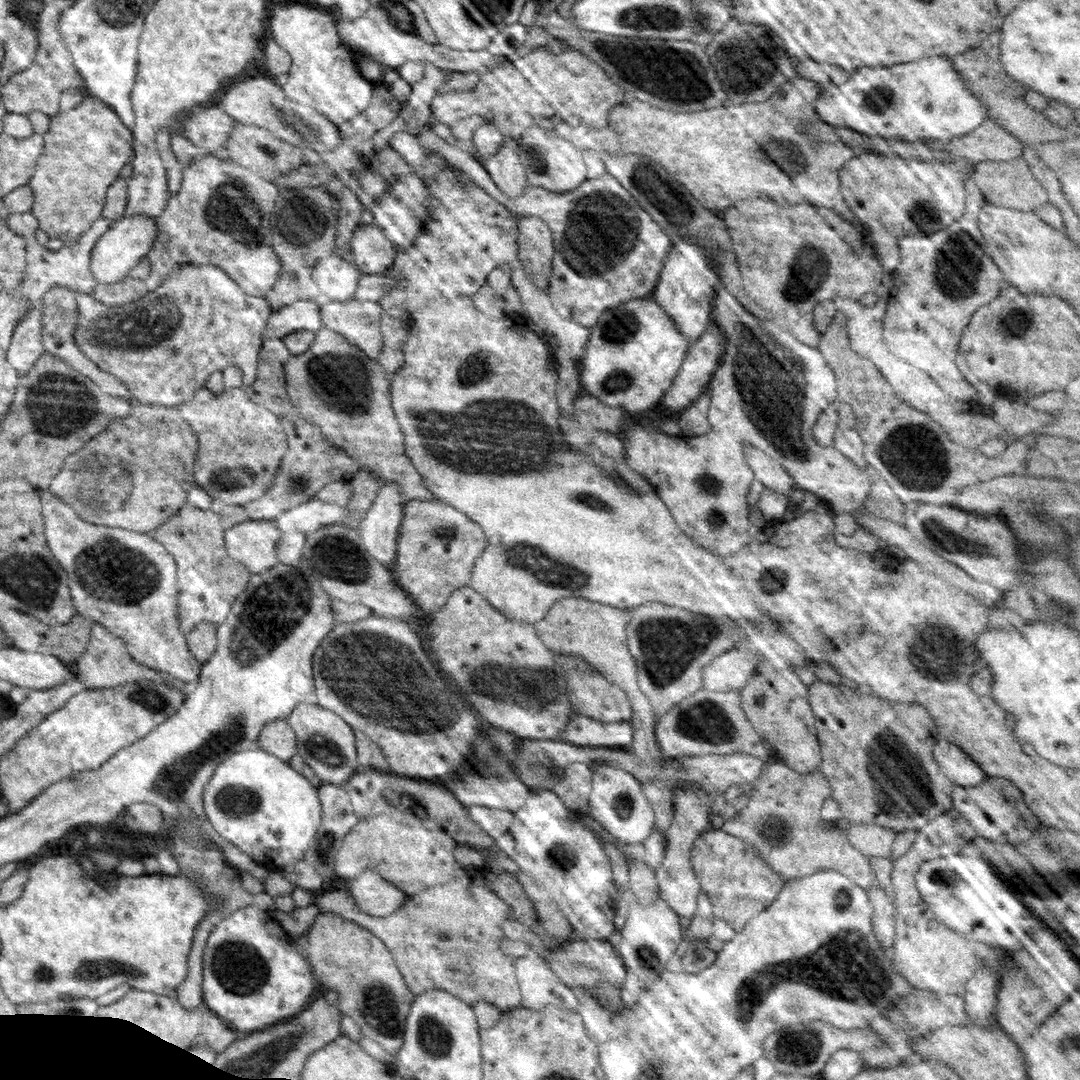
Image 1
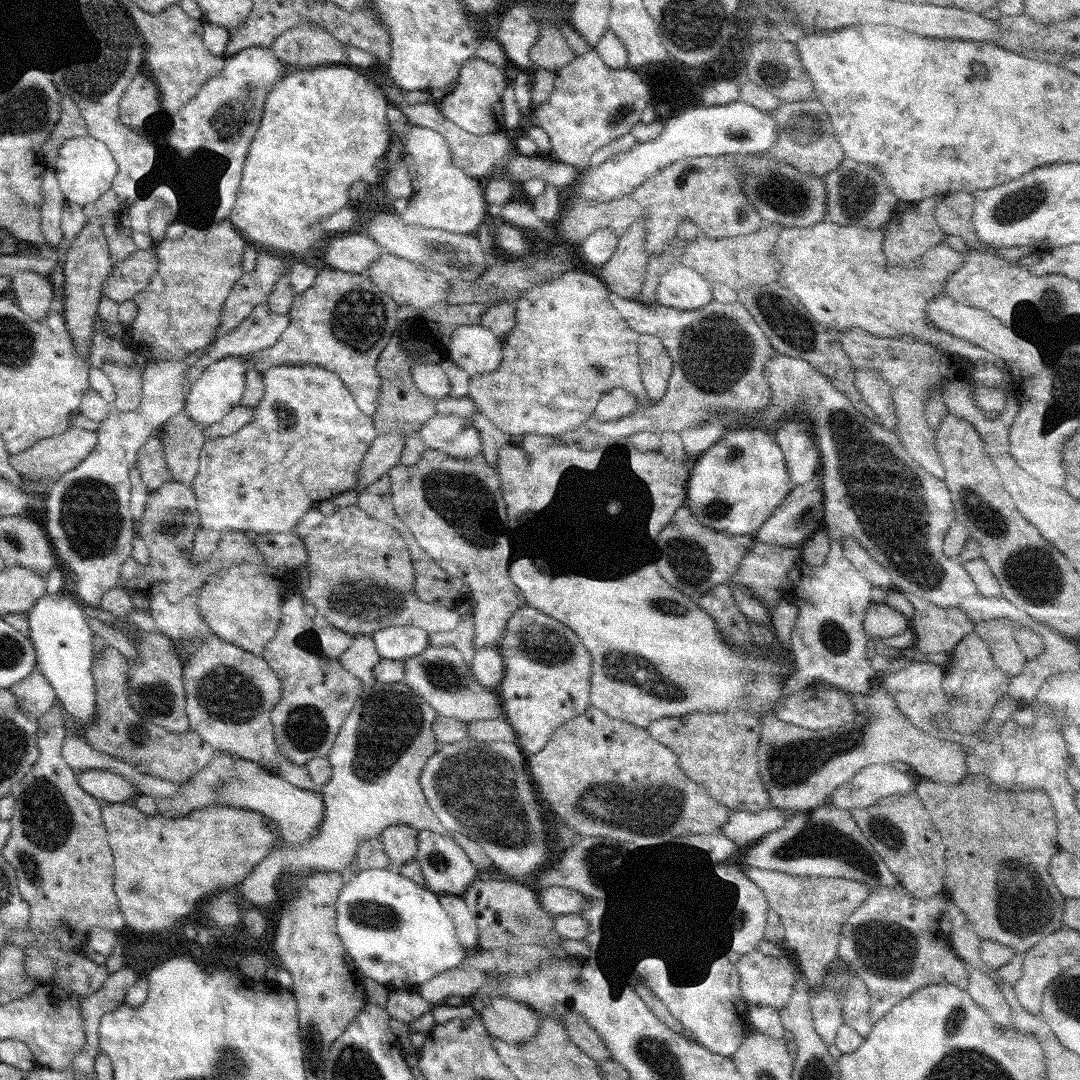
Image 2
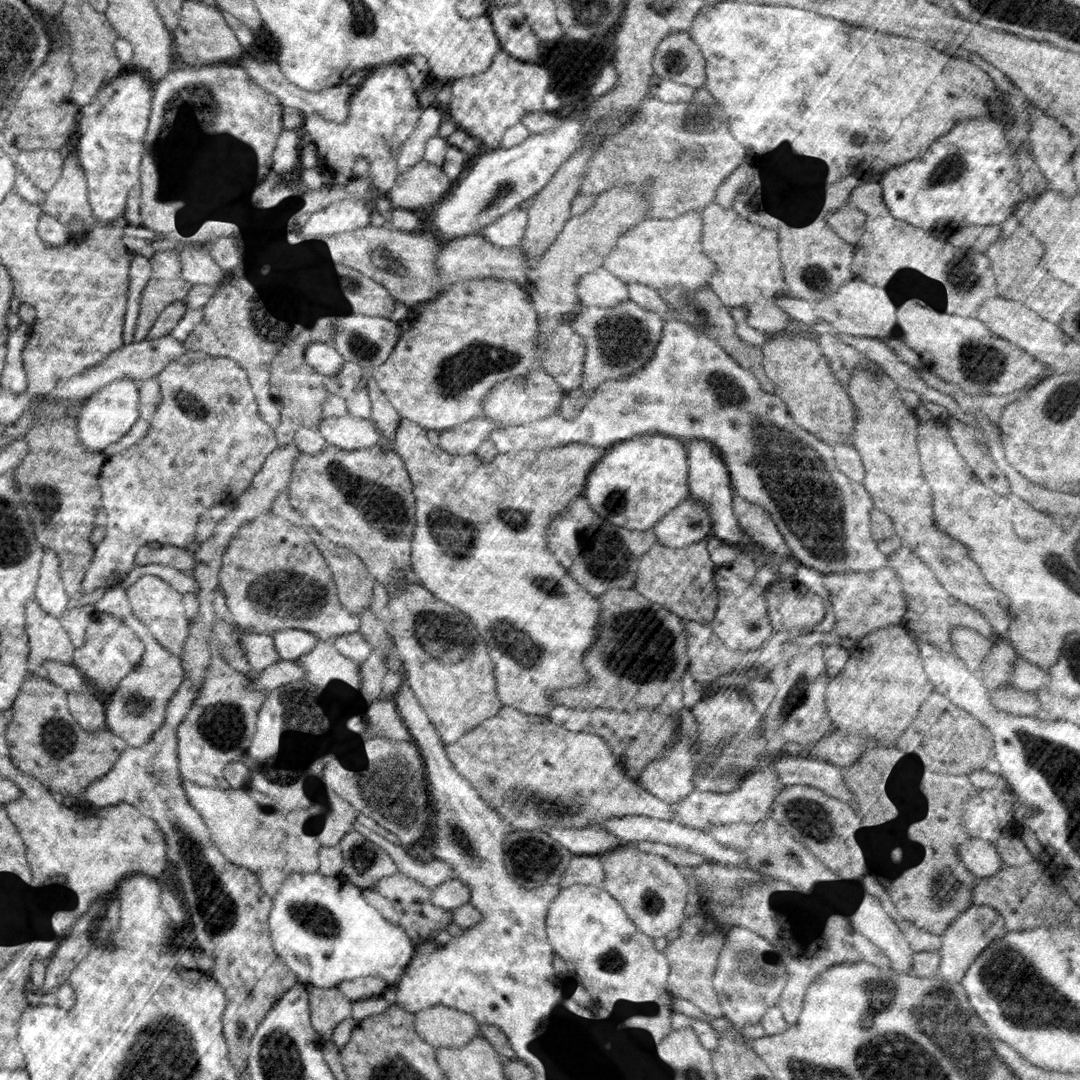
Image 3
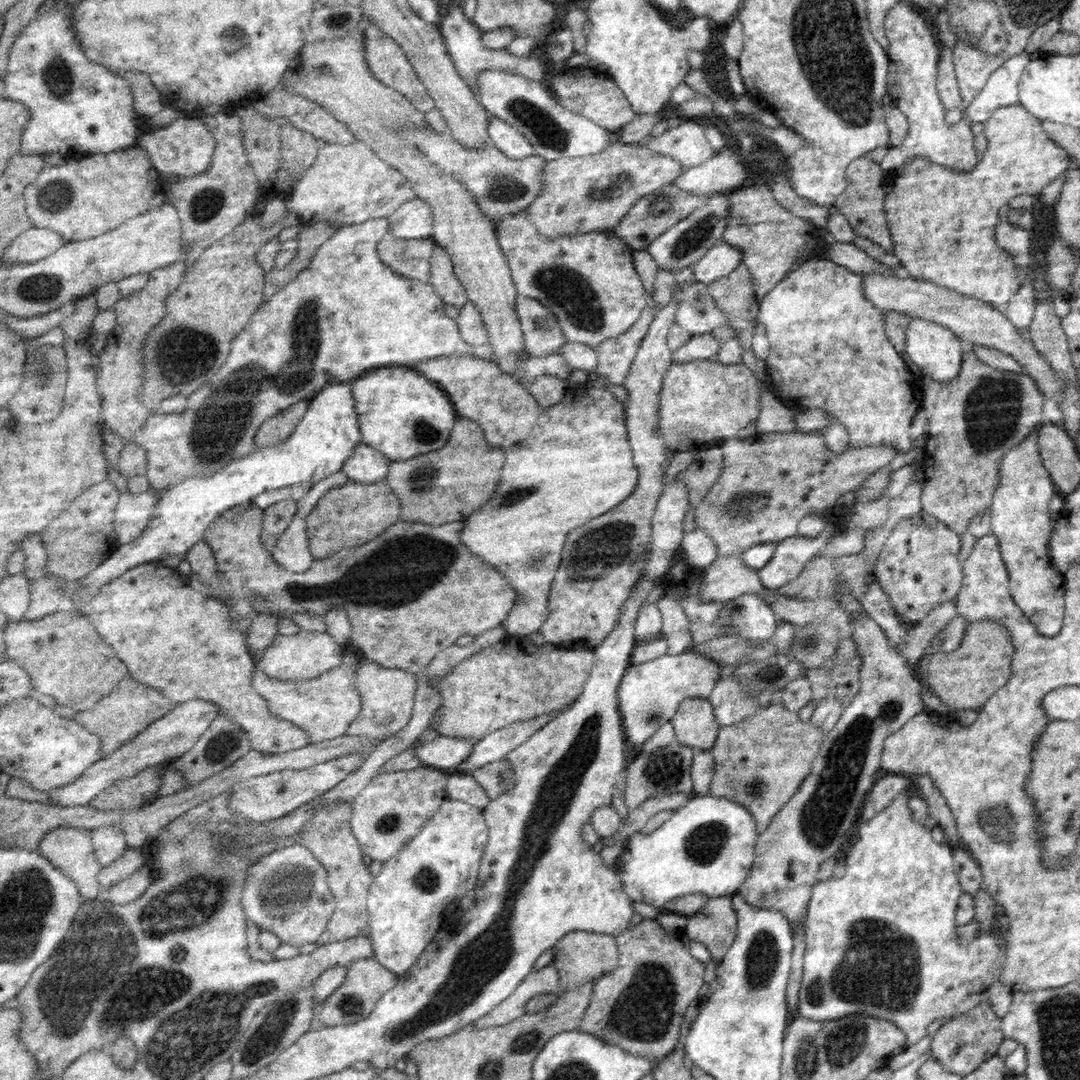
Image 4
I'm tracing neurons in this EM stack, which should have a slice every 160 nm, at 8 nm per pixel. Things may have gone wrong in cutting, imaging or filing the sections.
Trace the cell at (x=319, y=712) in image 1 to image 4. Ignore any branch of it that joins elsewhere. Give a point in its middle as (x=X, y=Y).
(x=667, y=771)

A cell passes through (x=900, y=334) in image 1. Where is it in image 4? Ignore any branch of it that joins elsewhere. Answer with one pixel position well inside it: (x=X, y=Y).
(x=152, y=241)

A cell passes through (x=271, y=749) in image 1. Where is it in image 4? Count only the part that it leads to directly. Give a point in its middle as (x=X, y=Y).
(x=694, y=726)

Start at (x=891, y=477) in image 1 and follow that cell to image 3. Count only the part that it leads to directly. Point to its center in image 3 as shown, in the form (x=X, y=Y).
(x=886, y=431)

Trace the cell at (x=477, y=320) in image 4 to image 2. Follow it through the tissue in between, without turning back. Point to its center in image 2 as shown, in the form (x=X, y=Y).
(x=617, y=405)

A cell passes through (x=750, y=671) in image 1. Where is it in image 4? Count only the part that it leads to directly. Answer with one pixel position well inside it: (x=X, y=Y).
(x=166, y=739)

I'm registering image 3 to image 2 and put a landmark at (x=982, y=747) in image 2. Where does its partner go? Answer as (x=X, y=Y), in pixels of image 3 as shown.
(x=896, y=730)

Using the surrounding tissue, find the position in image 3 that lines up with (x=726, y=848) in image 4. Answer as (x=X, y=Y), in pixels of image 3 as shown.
(x=315, y=933)

